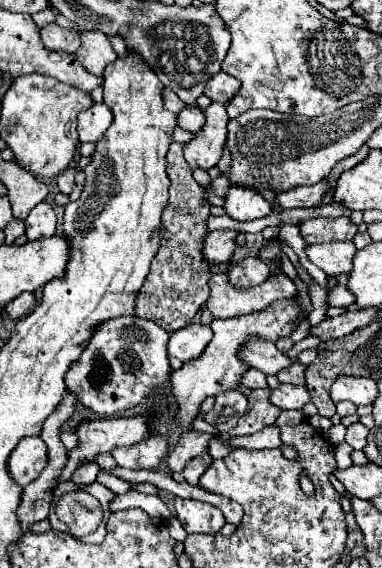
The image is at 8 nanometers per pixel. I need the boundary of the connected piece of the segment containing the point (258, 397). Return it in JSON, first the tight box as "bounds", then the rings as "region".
{"bounds":[220,389,280,443],"region":[[[254,389],[248,397],[248,411],[246,415],[238,421],[238,425],[226,433],[220,435],[220,441],[222,443],[230,443],[232,437],[238,437],[238,435],[250,435],[250,433],[256,433],[272,423],[276,423],[278,415],[280,415],[280,409],[274,407],[270,401],[270,389]]]}

